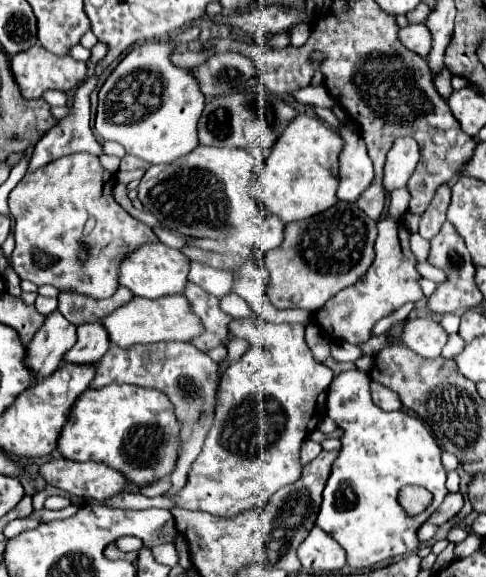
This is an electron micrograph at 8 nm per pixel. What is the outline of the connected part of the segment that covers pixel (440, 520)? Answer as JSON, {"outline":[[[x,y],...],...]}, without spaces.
{"outline":[[[448,493],[444,503],[438,507],[436,515],[432,515],[432,519],[428,519],[428,521],[434,525],[444,525],[446,521],[450,521],[452,517],[456,517],[460,513],[462,505],[464,505],[464,499],[460,493]]]}

